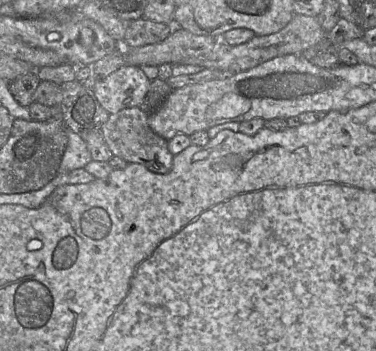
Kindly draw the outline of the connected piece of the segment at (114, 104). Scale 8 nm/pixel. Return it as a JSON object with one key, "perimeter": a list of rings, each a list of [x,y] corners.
{"perimeter":[[[124,64],[92,87],[100,105],[110,114],[138,107],[146,96],[151,80],[139,66]]]}

